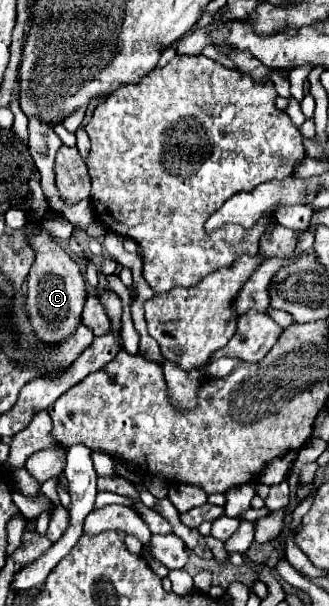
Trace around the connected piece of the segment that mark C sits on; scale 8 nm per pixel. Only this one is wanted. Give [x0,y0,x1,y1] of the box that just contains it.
[26,232,88,344]

